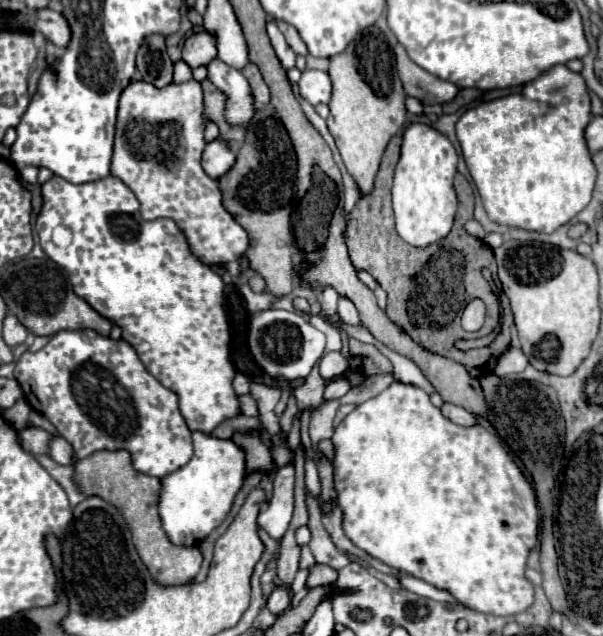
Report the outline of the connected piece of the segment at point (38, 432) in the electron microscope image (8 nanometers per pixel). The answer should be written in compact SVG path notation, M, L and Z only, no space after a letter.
M30 426L30 428L22 430L18 436L20 436L20 444L30 454L48 454L48 446L50 446L52 436L46 430Z

